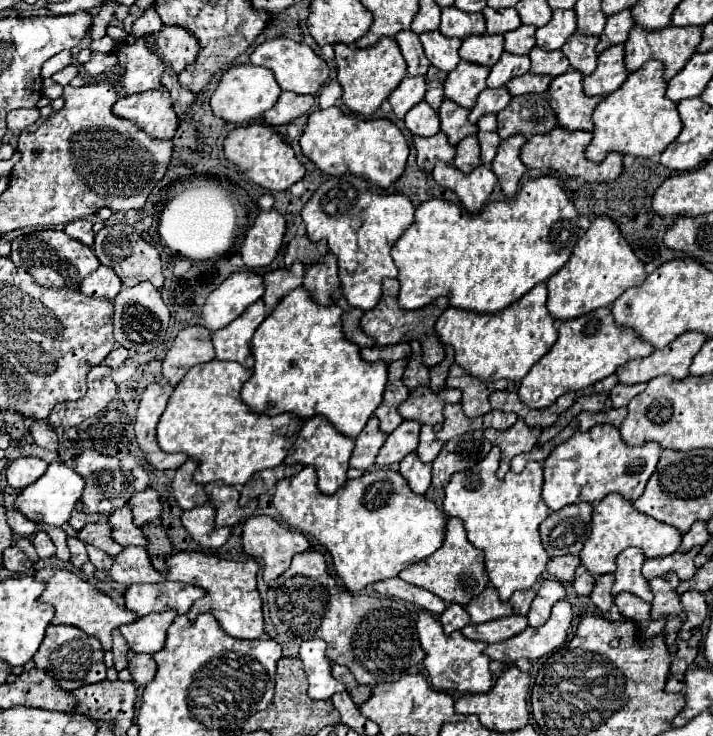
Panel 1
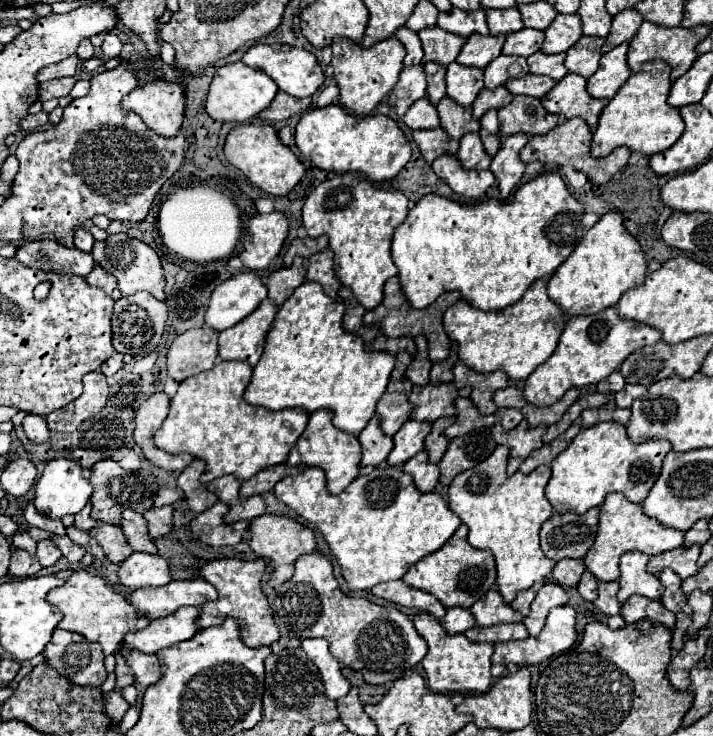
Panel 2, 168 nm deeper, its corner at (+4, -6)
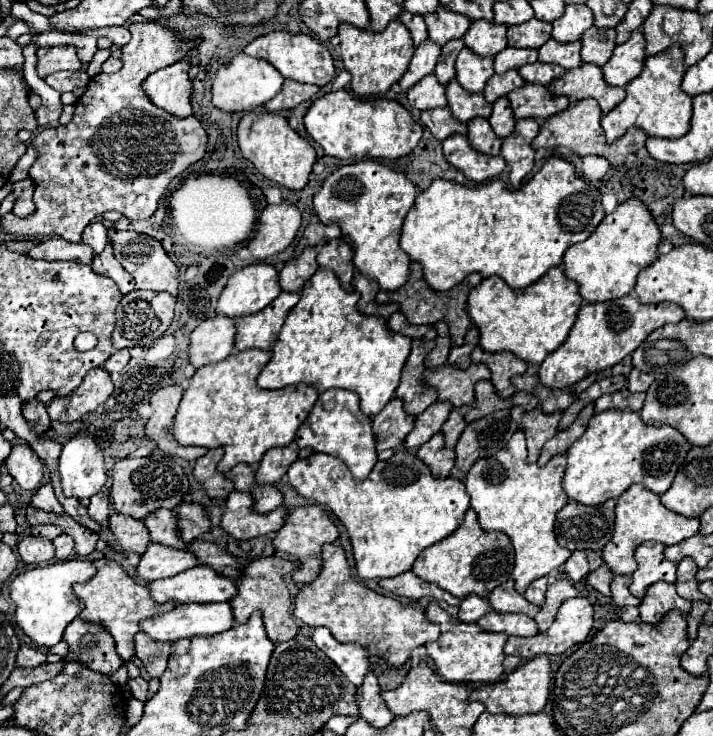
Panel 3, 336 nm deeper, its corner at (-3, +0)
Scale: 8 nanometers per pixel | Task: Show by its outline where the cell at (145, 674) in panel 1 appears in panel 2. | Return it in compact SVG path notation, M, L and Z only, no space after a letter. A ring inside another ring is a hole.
M131 650L131 654L127 656L127 664L135 676L135 682L141 686L151 686L161 676L159 660L155 654L143 654L143 652Z

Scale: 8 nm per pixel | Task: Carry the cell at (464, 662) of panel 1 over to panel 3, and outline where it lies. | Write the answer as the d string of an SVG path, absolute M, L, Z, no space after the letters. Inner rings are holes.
M430 602L426 606L426 616L440 624L440 638L436 642L426 644L428 656L434 660L438 674L446 682L498 682L502 676L502 660L504 660L504 644L508 640L506 634L480 630L478 624L464 624L452 618L438 602Z

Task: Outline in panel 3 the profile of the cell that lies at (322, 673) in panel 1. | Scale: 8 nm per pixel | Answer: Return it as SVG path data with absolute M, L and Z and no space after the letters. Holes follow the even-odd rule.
M316 628L312 640L344 672L344 676L354 686L362 686L364 676L366 676L368 666L370 666L368 650L366 648L362 648L358 644L336 642L336 638L332 638L328 628Z

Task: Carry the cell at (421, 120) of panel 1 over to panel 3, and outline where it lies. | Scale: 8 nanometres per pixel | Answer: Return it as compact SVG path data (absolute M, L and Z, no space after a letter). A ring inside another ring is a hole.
M434 74L422 78L418 86L412 86L412 90L408 90L406 94L408 94L408 104L416 110L432 110L438 106L446 106L446 90Z

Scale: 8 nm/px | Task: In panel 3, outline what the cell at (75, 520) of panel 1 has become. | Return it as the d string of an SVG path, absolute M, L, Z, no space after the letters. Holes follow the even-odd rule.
M98 492L96 496L90 498L90 506L88 506L88 514L96 520L96 522L104 522L108 520L108 516L112 514L112 506L110 506L110 498L108 492Z

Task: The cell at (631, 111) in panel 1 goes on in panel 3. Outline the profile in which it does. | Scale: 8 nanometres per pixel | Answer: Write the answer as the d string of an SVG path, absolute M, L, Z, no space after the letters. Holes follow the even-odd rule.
M672 44L668 50L650 56L644 64L642 74L626 84L626 98L618 106L614 106L608 114L602 116L602 128L606 140L614 142L622 134L626 134L626 130L632 126L644 128L648 136L660 136L660 138L684 136L690 130L690 118L692 118L692 96L684 94L680 88L684 72L686 72L684 52L680 44Z

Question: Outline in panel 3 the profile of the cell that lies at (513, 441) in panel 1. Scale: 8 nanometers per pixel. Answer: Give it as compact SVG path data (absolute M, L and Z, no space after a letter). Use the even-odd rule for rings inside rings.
M534 408L522 416L522 430L528 442L528 462L536 462L542 446L558 432L558 422L562 412L544 414L540 408Z

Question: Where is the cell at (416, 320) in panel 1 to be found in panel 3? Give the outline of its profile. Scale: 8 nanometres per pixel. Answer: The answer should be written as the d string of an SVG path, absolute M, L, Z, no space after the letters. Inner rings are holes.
M412 262L408 282L406 282L402 288L398 288L396 292L392 292L390 300L400 304L400 312L402 312L402 314L408 318L408 322L412 322L412 324L436 324L436 322L440 322L440 320L448 322L448 326L450 326L450 338L452 338L452 342L454 342L456 346L460 346L460 344L464 342L464 336L466 336L468 328L472 326L472 320L470 320L468 310L466 310L468 294L470 294L470 290L474 288L472 278L476 278L476 274L474 274L474 276L468 276L464 282L456 284L454 288L450 288L450 290L446 290L446 292L436 292L436 290L432 290L432 288L426 284L426 280L424 280L424 276L422 276L422 266L420 266L418 262Z

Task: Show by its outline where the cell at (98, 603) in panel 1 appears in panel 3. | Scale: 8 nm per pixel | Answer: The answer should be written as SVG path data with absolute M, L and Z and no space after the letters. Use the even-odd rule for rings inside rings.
M114 560L104 562L92 580L88 580L84 584L76 584L74 592L84 602L84 610L80 612L80 618L86 618L90 622L100 622L114 636L116 650L124 662L130 662L134 658L134 652L136 652L134 650L134 636L140 632L140 620L144 620L148 616L170 612L176 606L176 602L164 602L164 604L154 602L148 586L138 584Z

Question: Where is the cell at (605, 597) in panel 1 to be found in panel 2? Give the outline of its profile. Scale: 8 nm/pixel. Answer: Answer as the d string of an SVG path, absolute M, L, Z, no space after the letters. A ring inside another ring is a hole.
M601 582L599 584L599 596L595 600L595 606L613 616L613 614L619 614L621 610L621 604L617 602L617 590L619 590L619 584L617 582Z

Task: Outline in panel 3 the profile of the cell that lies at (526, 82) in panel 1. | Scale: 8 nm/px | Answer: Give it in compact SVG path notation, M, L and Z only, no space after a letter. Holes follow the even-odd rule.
M534 62L534 64L528 64L528 66L520 66L518 72L520 72L520 76L522 76L526 82L534 82L534 84L548 86L554 78L562 76L565 69L557 64Z

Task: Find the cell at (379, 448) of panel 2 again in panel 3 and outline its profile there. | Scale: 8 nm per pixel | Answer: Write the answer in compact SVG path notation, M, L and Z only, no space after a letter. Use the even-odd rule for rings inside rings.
M392 398L382 408L382 412L372 418L378 452L386 448L398 448L400 444L404 444L404 438L414 428L414 416L406 414L402 404L404 402L400 398Z

